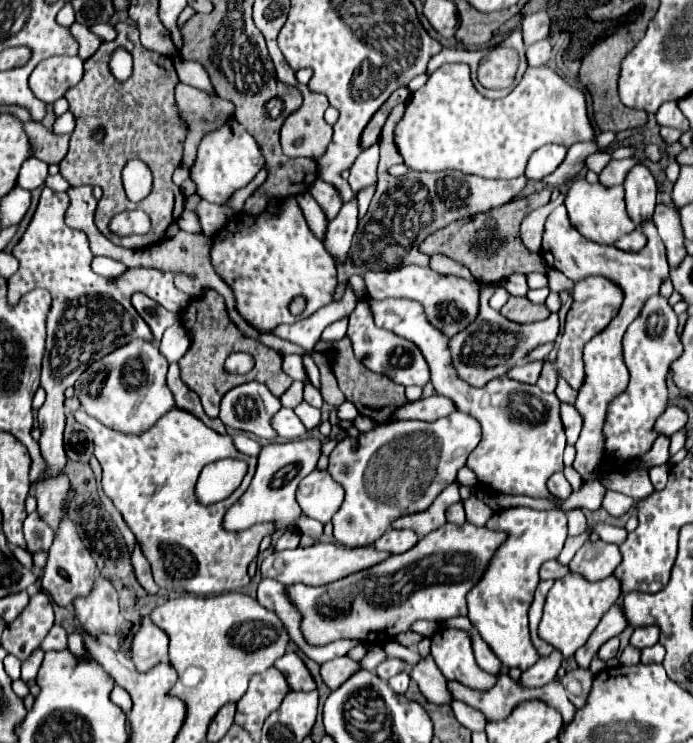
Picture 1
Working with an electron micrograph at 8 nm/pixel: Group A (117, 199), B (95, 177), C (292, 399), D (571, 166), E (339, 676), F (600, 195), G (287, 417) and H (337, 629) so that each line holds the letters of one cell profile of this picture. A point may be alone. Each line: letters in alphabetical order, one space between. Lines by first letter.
A B
C
D
E
F
G
H

